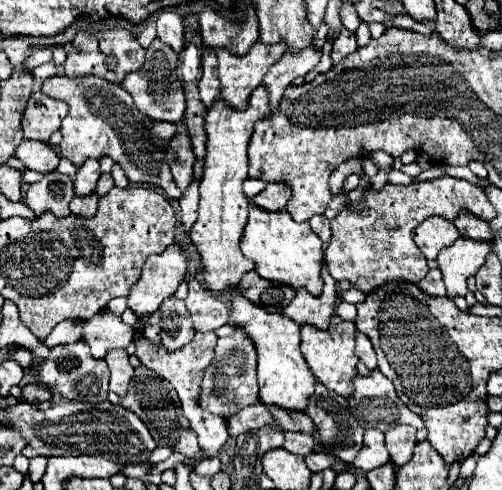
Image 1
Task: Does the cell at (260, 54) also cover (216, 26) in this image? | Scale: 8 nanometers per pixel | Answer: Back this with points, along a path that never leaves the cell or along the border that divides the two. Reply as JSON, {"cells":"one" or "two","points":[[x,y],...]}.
{"cells":"two","points":[[216,50],[226,49],[227,51],[230,51],[233,55],[245,56],[251,50],[252,44],[255,44],[256,40],[259,40]]}

